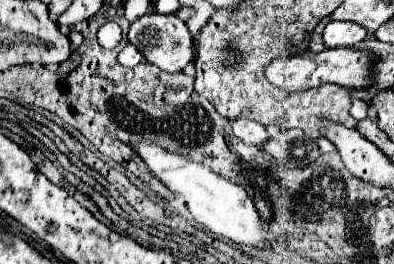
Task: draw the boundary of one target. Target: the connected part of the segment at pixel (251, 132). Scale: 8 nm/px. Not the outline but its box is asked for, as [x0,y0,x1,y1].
[233,118,269,146]

